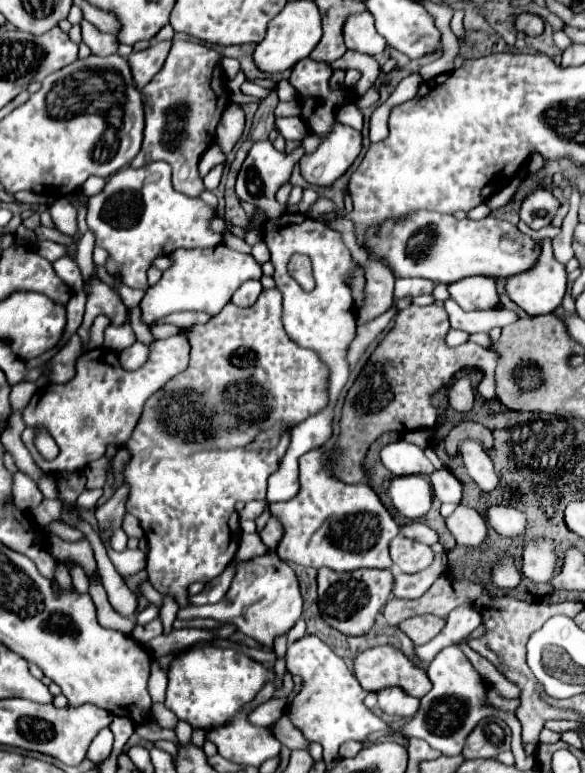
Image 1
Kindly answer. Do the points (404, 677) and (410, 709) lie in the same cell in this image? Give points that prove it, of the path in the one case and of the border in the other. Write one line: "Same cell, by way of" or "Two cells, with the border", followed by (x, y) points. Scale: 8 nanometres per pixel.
Two cells, with the border (376, 692), (385, 687), (399, 686), (407, 695), (420, 700)

